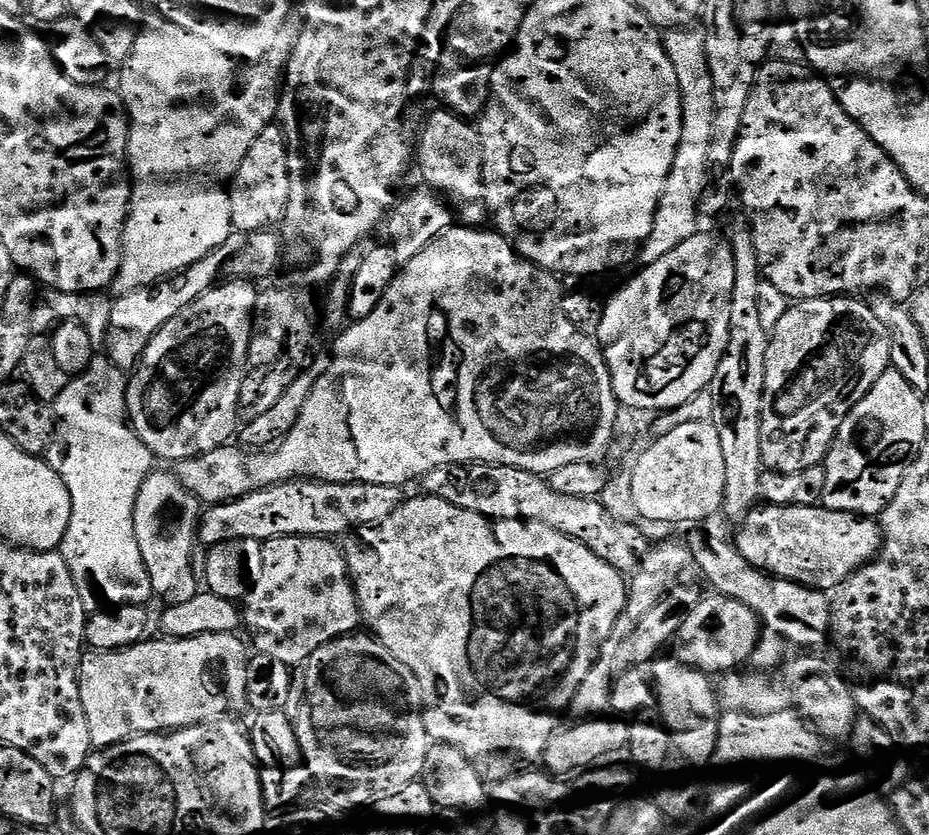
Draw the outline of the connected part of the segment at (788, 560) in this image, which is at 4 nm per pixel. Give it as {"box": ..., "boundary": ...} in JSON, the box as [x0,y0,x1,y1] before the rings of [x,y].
{"box":[734,506,882,590],"boundary":[[[757,506],[749,516],[739,521],[737,528],[740,529],[734,535],[734,543],[746,562],[780,580],[792,580],[796,584],[805,584],[807,588],[821,590],[836,589],[839,584],[849,580],[863,564],[871,564],[882,543],[880,525],[875,519],[854,516],[851,512],[832,512],[823,506]]]}

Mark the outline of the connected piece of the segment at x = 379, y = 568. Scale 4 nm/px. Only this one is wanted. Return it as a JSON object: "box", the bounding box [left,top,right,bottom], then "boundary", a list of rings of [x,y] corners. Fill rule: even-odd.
{"box":[347,494,628,782],"boundary":[[[419,494],[405,499],[388,518],[369,528],[359,529],[356,541],[347,545],[348,573],[352,576],[352,584],[356,588],[356,596],[360,602],[360,618],[363,627],[371,635],[398,658],[418,678],[424,695],[424,721],[429,737],[433,741],[454,746],[454,750],[462,750],[478,770],[478,774],[486,782],[505,780],[507,776],[515,776],[517,772],[527,769],[541,759],[550,738],[561,727],[560,711],[567,709],[574,698],[574,690],[582,686],[582,678],[590,674],[590,666],[594,666],[600,648],[610,638],[610,630],[614,630],[614,622],[618,622],[618,614],[626,606],[628,584],[625,577],[614,566],[607,564],[598,554],[594,554],[582,542],[562,534],[545,524],[533,520],[487,520],[482,514],[474,514],[470,510],[462,510],[458,506],[450,506],[437,496]]]}

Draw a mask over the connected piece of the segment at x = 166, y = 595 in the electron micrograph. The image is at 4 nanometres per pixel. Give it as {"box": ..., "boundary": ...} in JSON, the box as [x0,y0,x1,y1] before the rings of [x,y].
{"box":[134,470,202,605],"boundary":[[[154,470],[142,482],[142,490],[138,490],[138,502],[134,506],[134,532],[138,538],[138,546],[142,550],[142,562],[146,562],[146,570],[150,574],[150,586],[153,597],[158,601],[164,600],[165,605],[186,602],[194,598],[198,591],[198,579],[191,565],[191,551],[197,544],[200,530],[200,514],[202,501],[180,481],[175,471],[160,472]]]}

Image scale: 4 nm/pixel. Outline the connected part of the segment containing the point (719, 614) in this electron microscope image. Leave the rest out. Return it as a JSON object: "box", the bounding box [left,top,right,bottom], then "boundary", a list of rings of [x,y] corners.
{"box":[674,595,762,674],"boundary":[[[705,595],[698,602],[698,606],[690,610],[686,622],[682,622],[682,630],[674,641],[674,656],[675,659],[689,664],[691,668],[699,668],[702,672],[727,674],[751,661],[760,641],[762,625],[750,606],[729,596],[711,595]]]}

